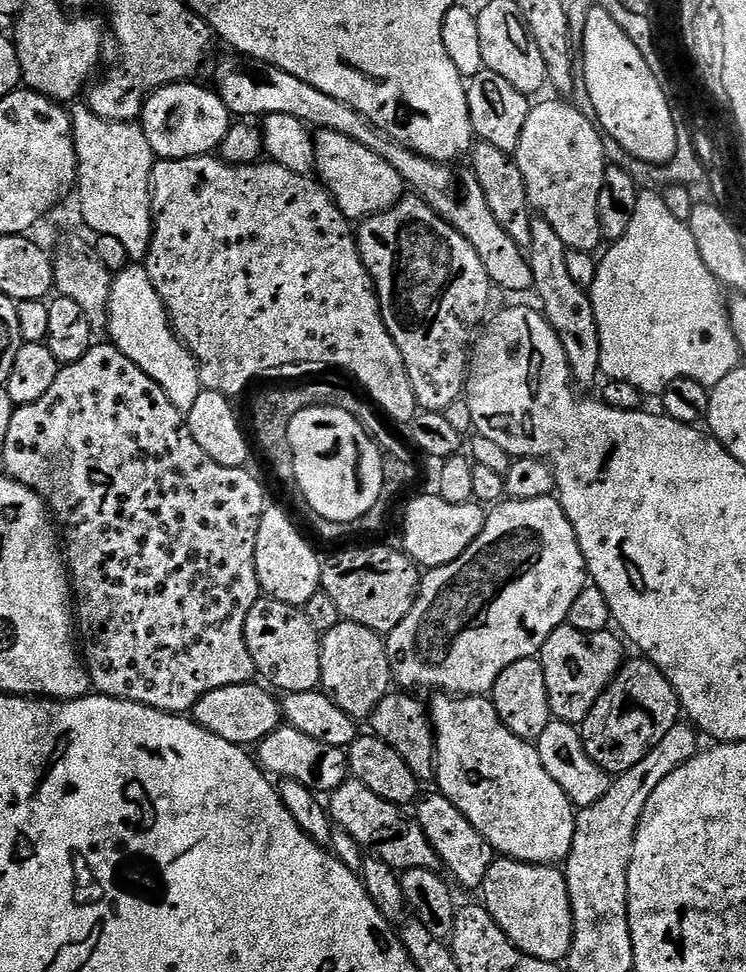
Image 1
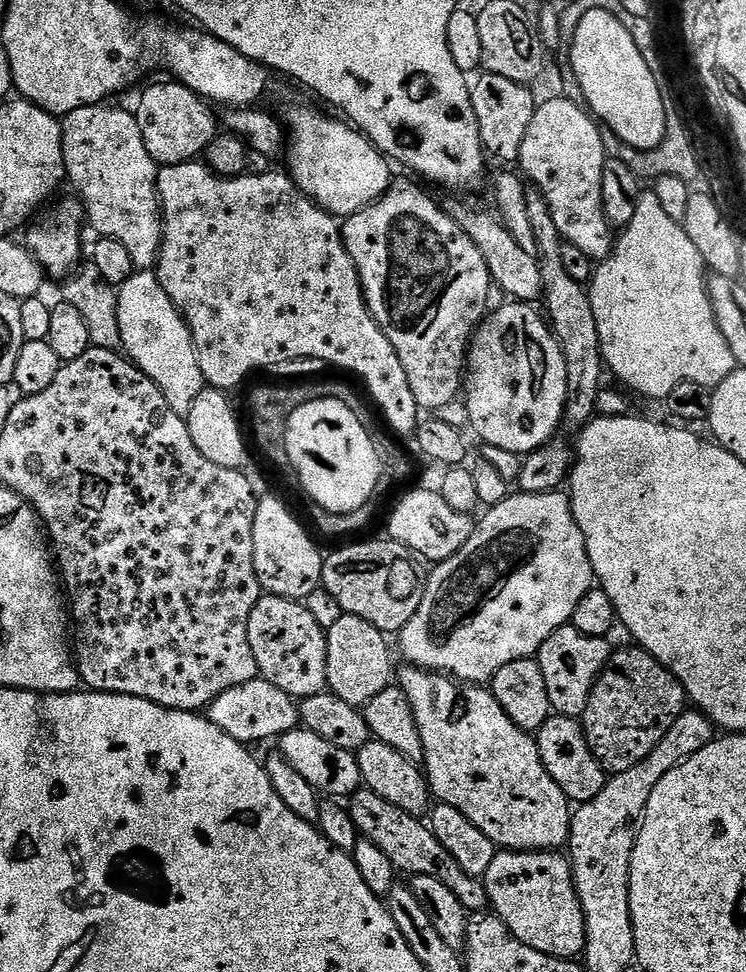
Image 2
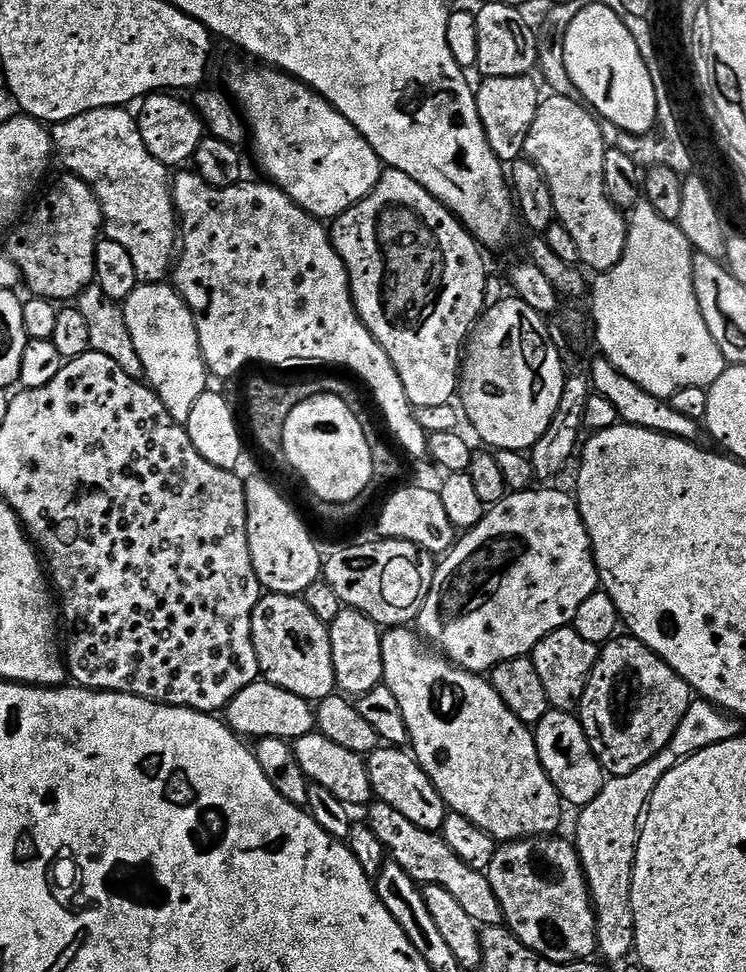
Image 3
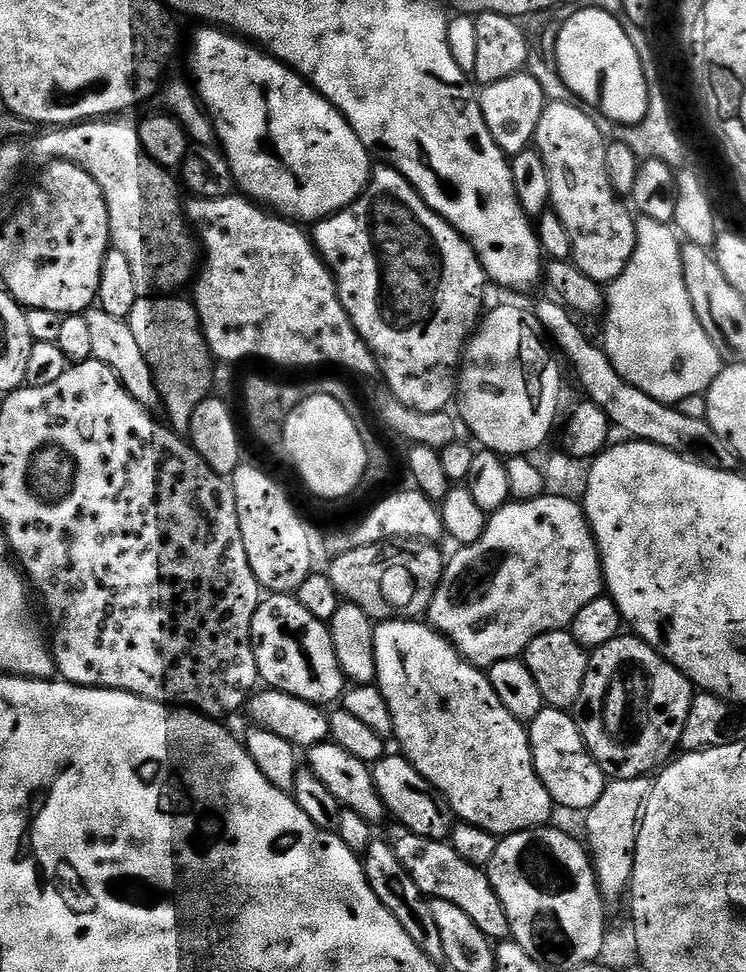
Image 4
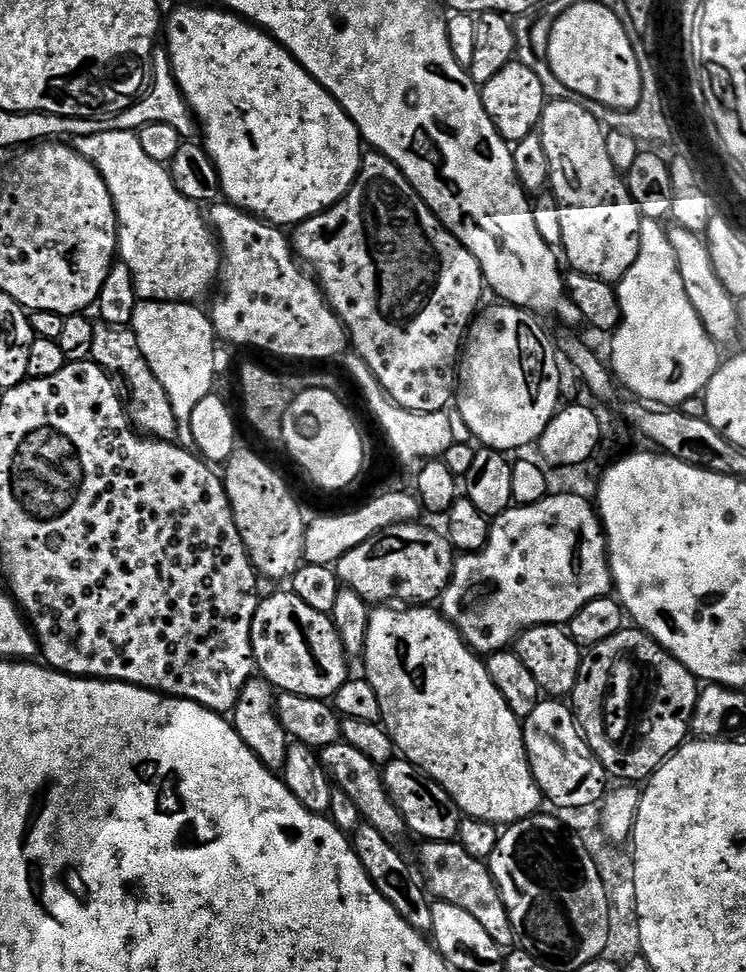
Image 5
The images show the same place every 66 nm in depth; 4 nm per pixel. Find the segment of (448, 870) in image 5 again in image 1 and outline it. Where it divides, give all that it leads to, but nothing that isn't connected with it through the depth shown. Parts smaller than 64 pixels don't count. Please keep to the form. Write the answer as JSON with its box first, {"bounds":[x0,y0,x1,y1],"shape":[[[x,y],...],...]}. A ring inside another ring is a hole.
{"bounds":[326,778,441,871],"shape":[[[349,778],[342,786],[335,788],[327,797],[326,807],[333,825],[339,831],[350,834],[350,838],[357,840],[361,848],[382,858],[382,862],[391,868],[437,871],[441,867],[438,854],[434,846],[430,846],[420,823],[411,815],[400,816],[401,805],[386,802],[386,798],[378,798],[378,794],[374,794],[374,790],[370,790],[370,786],[361,780]]]}

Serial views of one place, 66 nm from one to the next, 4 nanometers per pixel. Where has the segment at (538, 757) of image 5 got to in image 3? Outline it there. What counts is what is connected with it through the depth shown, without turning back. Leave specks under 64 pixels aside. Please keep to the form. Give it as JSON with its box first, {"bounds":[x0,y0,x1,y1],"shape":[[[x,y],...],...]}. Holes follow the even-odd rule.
{"bounds":[534,710,606,806],"shape":[[[550,710],[534,725],[538,758],[554,786],[560,791],[561,801],[568,800],[575,806],[590,803],[602,790],[606,773],[594,750],[590,750],[590,742],[582,730],[579,719],[571,712]]]}

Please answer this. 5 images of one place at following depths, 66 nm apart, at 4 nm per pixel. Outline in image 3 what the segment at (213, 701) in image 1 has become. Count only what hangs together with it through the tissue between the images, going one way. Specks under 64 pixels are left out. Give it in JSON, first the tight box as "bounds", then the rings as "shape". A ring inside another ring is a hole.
{"bounds":[224,680,316,742],"shape":[[[257,680],[254,683],[247,684],[243,690],[239,691],[224,709],[224,718],[233,732],[244,738],[250,736],[254,738],[253,740],[277,739],[295,742],[299,737],[304,737],[306,734],[315,731],[316,728],[315,711],[309,701],[299,698],[289,691],[282,690],[265,680]]]}

